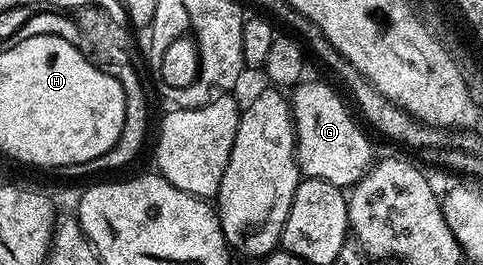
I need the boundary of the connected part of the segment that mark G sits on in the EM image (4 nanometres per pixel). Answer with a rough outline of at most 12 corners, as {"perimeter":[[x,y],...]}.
{"perimeter":[[330,84],[289,97],[301,175],[349,190],[376,153]]}

